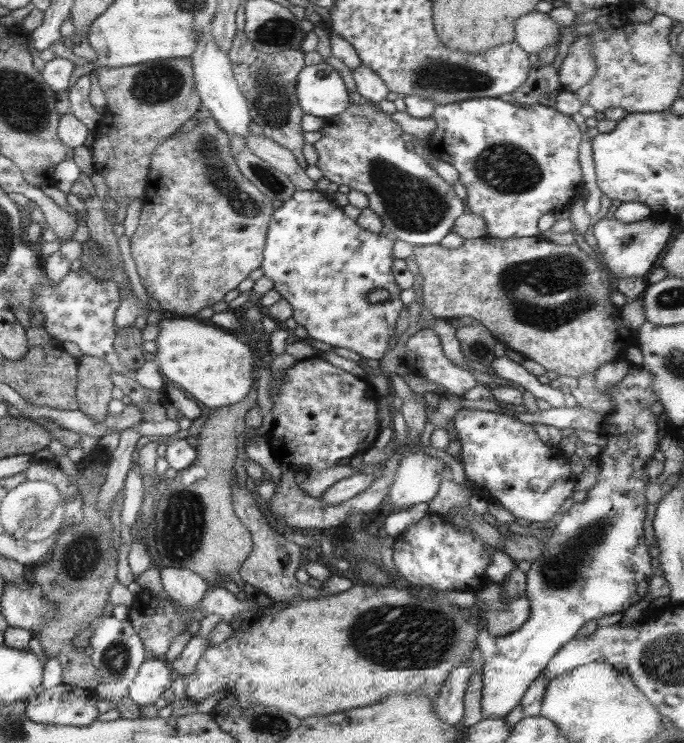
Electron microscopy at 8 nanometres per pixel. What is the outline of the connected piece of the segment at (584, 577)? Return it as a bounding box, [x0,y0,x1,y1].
[476,364,658,719]

